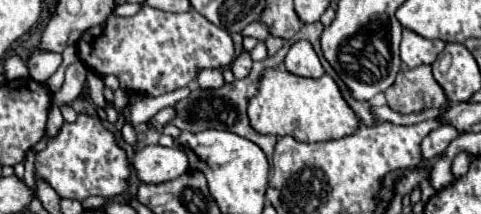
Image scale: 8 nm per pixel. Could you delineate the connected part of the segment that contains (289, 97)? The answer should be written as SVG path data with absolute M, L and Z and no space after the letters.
M266 69L258 81L258 93L248 101L248 119L256 133L290 135L298 141L318 143L344 137L358 129L356 113L346 105L338 85L330 75L308 79L288 73L286 69Z

